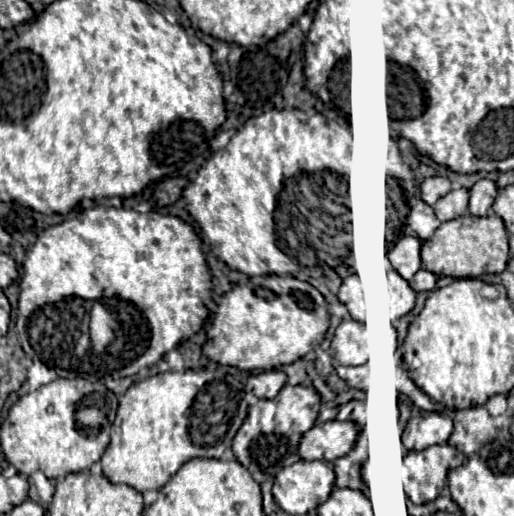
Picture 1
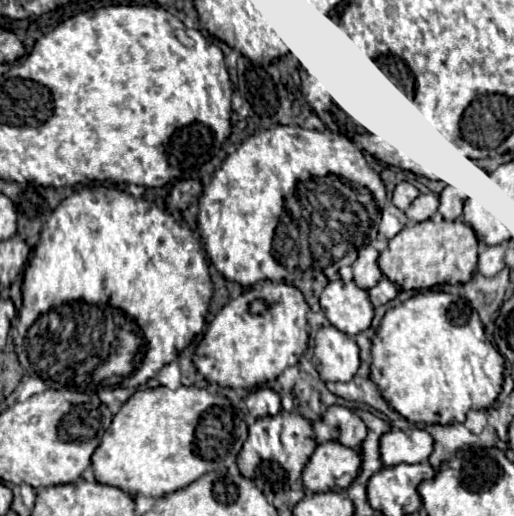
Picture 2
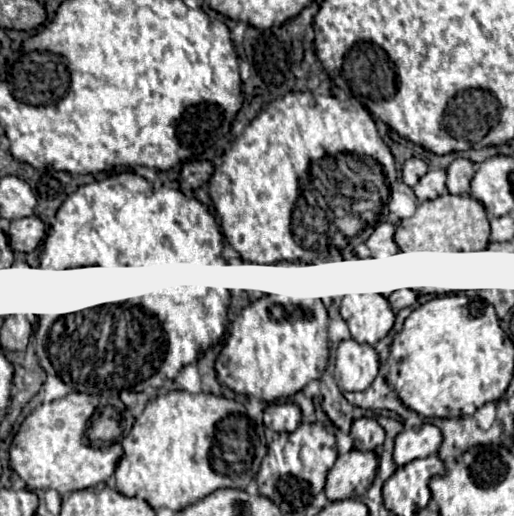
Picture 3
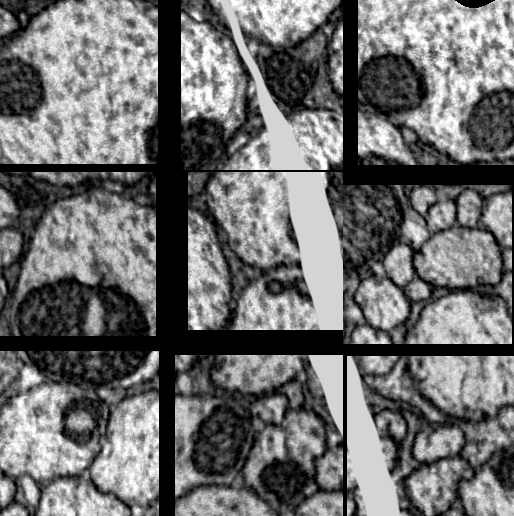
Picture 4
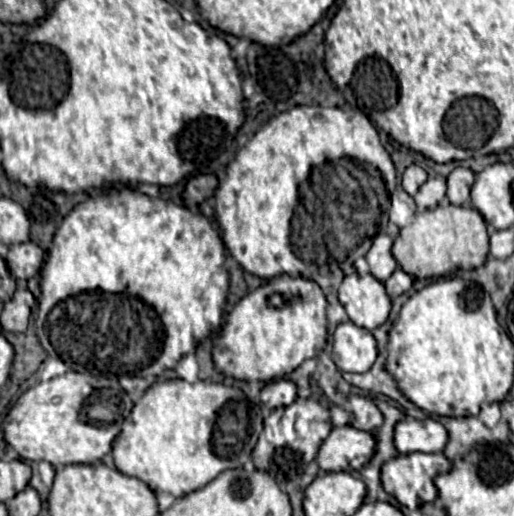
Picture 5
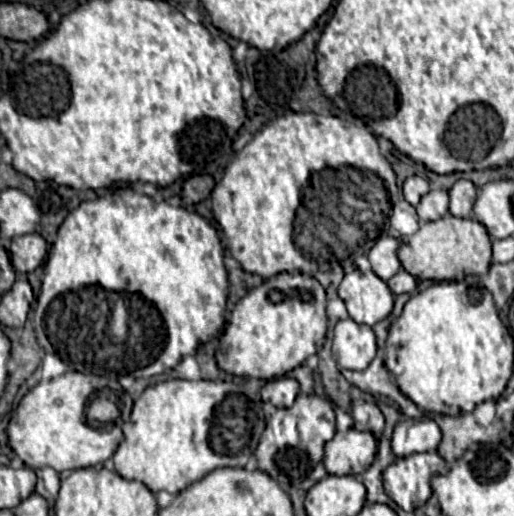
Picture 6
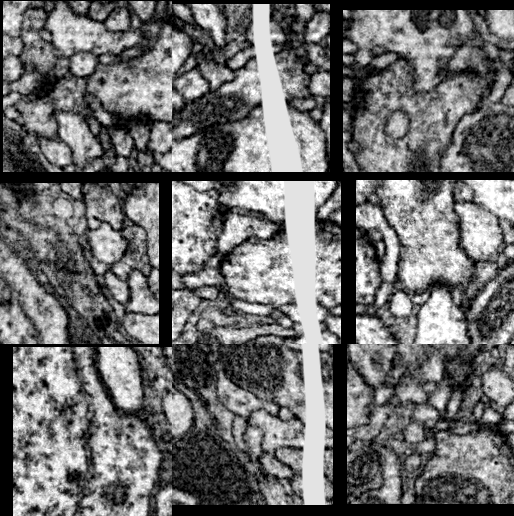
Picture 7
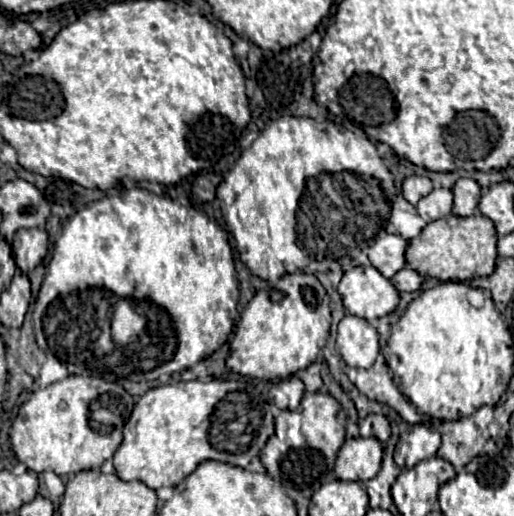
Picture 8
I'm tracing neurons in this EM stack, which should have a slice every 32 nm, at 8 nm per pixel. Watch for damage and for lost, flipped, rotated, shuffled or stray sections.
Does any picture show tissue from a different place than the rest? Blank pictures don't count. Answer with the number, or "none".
7

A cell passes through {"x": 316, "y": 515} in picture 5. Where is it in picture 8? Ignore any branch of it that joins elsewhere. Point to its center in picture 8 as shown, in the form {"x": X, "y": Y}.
{"x": 335, "y": 509}

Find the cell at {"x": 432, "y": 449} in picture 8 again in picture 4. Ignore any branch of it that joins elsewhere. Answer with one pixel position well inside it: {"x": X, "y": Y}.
{"x": 441, "y": 441}

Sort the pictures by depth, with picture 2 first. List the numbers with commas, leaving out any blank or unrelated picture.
2, 5, 3, 6, 4, 1, 8

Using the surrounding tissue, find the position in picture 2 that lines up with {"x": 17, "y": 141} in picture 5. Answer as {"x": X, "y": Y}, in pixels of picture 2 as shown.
{"x": 5, "y": 148}

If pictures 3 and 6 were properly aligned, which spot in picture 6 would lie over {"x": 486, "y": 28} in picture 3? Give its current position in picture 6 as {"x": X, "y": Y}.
{"x": 487, "y": 39}

